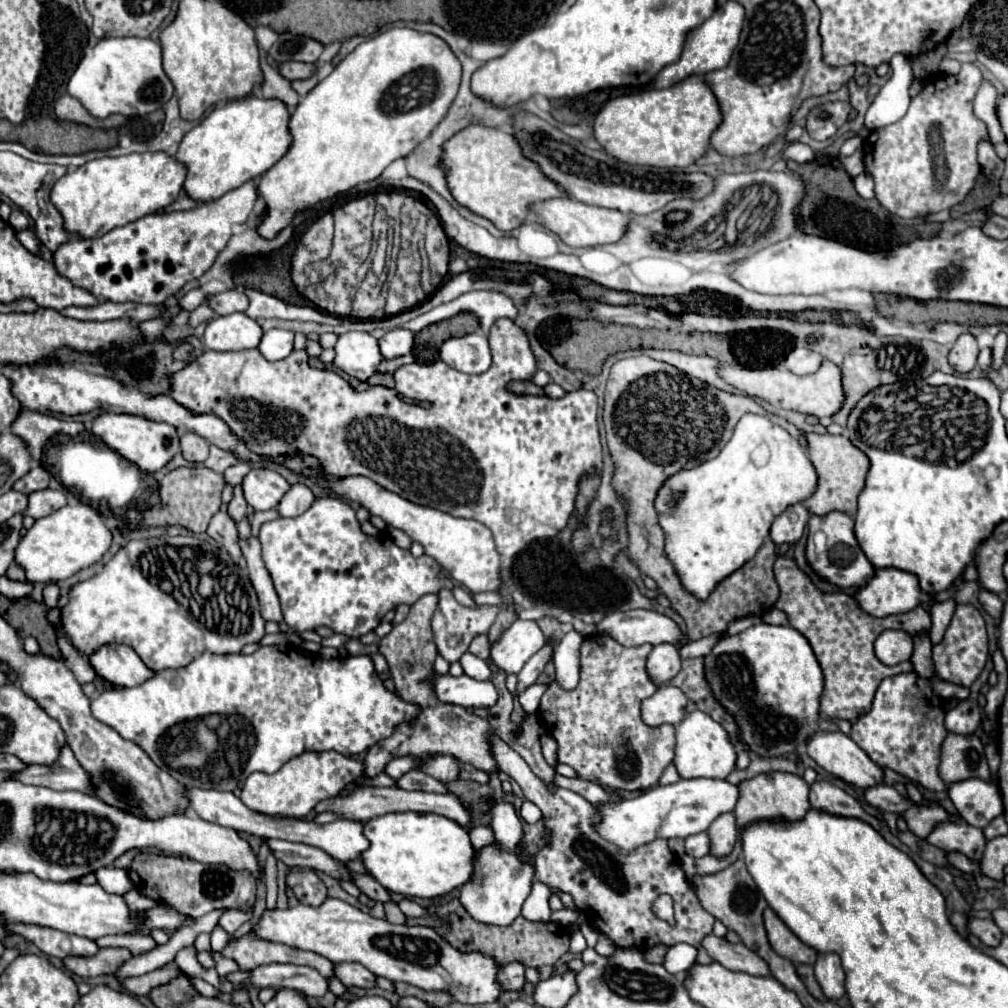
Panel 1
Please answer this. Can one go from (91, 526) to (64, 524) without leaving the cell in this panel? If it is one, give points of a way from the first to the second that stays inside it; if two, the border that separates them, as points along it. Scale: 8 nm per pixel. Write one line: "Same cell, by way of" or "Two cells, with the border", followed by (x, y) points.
Same cell, by way of (78, 528)

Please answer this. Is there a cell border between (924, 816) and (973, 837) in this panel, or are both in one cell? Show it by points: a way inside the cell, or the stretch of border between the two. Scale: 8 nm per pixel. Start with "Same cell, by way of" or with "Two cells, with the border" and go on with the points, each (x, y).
Two cells, with the border (926, 839), (927, 836), (930, 835), (930, 833), (936, 827), (938, 827), (938, 825), (941, 825), (942, 823), (960, 824), (963, 822)

